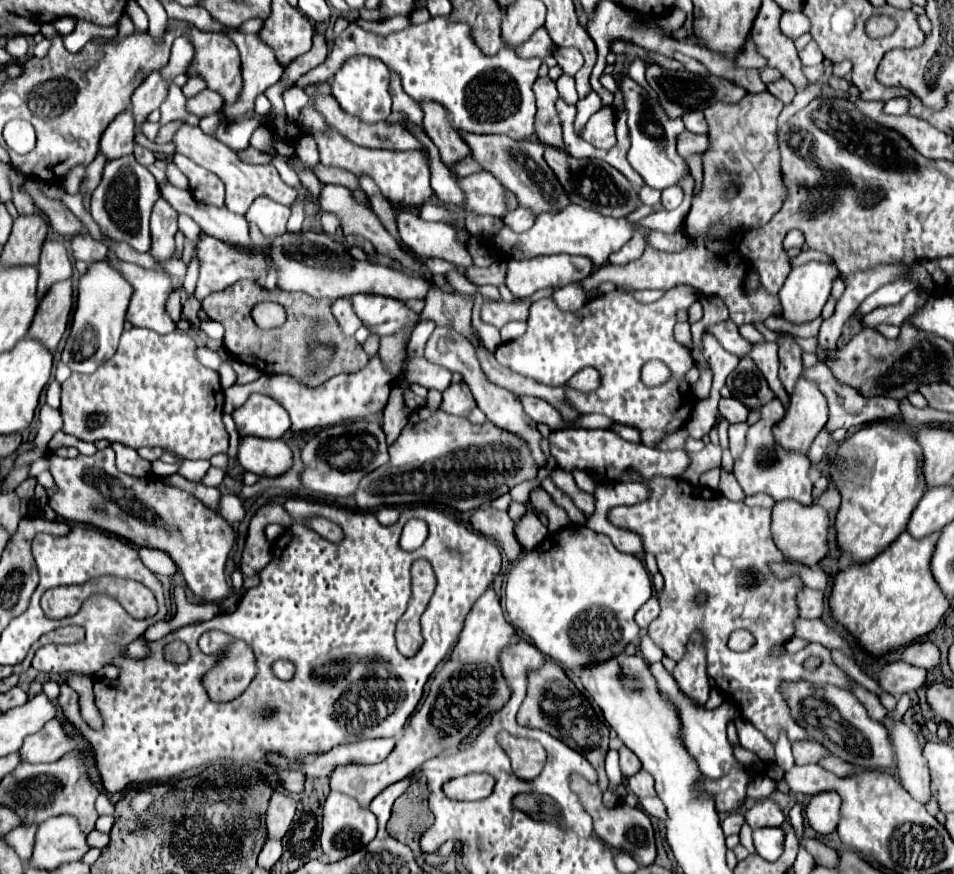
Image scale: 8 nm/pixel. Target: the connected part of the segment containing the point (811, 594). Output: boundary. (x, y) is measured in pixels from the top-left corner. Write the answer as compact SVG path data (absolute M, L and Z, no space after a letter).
M801 587L801 591L797 593L797 607L801 617L819 619L823 613L823 591Z

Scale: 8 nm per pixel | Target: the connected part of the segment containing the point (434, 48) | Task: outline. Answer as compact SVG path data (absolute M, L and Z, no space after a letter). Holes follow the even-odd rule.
M433 17L423 25L413 25L389 35L375 35L351 21L349 27L335 39L335 45L327 59L319 67L301 75L295 85L309 87L329 81L353 55L379 57L391 73L397 73L401 77L401 85L409 97L413 97L415 101L431 99L441 103L451 113L453 127L461 133L503 133L517 141L533 139L535 135L535 95L531 85L537 79L541 61L521 59L513 49L507 47L503 47L493 57L483 55L481 49L473 43L467 23L449 23L447 17ZM485 87L493 87L493 93L501 95L505 95L507 87L511 87L509 105L501 105L497 101L483 103L479 99L479 91L485 91Z

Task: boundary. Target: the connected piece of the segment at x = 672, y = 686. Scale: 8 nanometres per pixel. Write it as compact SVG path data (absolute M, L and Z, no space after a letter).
M651 663L649 665L649 671L651 675L655 677L657 681L657 687L659 691L669 697L669 701L677 707L677 713L679 713L679 719L681 719L681 741L687 749L687 753L697 761L699 769L703 775L707 777L721 777L725 773L729 773L733 769L733 765L737 765L737 759L733 757L733 747L731 743L727 741L727 733L725 733L725 727L729 723L729 719L733 719L737 715L737 707L733 707L731 703L723 703L721 707L709 711L707 707L703 705L697 705L693 703L677 685L677 681L673 679L673 675L661 665L661 663Z

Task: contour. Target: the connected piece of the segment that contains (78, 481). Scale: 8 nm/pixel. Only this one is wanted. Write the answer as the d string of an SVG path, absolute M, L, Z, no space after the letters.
M111 447L89 457L77 455L75 459L63 459L47 455L47 459L51 461L51 475L59 493L65 495L65 499L49 501L57 515L115 533L137 547L147 545L169 551L183 571L189 589L206 602L221 602L234 593L225 581L225 561L235 543L233 529L197 497L165 485L159 477L133 479L121 475L115 467L115 453Z

